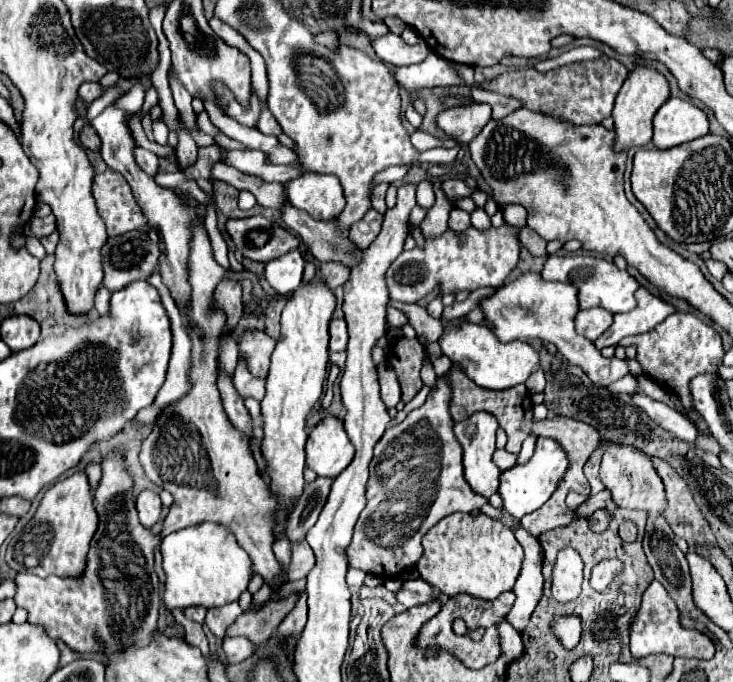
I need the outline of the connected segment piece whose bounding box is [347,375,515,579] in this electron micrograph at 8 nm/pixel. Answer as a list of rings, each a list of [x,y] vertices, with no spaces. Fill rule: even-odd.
[[[445,375],[437,377],[437,387],[429,393],[427,401],[419,407],[407,413],[405,421],[401,421],[395,427],[389,427],[383,437],[375,445],[375,453],[371,459],[371,477],[367,481],[367,505],[361,511],[361,517],[355,525],[355,533],[351,539],[351,545],[347,547],[347,561],[349,567],[361,569],[365,573],[373,573],[381,579],[397,577],[409,569],[415,567],[419,561],[423,547],[421,539],[423,535],[437,525],[443,517],[451,513],[471,513],[473,509],[479,509],[481,513],[499,519],[507,527],[515,523],[515,519],[495,507],[489,505],[489,499],[477,497],[473,489],[469,489],[465,477],[463,477],[463,465],[461,465],[461,445],[453,435],[453,419],[449,415],[449,399],[451,389],[447,385]]]

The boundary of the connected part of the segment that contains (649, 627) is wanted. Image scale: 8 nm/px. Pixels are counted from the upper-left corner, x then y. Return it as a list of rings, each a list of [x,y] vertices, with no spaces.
[[[653,581],[647,587],[647,591],[643,593],[641,609],[637,611],[637,617],[631,623],[631,655],[639,659],[655,653],[667,653],[671,657],[695,657],[695,659],[711,659],[715,655],[715,643],[705,633],[681,625],[679,609],[659,581]]]

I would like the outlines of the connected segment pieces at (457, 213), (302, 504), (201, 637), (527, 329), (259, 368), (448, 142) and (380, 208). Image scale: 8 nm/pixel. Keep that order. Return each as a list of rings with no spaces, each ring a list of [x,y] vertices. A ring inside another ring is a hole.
[[[453,207],[453,209],[451,209],[451,215],[449,215],[449,227],[451,227],[453,231],[457,231],[457,233],[463,231],[463,229],[467,229],[467,227],[471,227],[471,223],[469,223],[469,213]]]
[[[317,477],[313,483],[305,485],[301,499],[297,501],[297,505],[293,507],[293,511],[289,515],[287,537],[291,541],[305,539],[305,533],[315,525],[325,501],[327,501],[327,493],[331,489],[331,483],[333,483],[333,479]]]
[[[174,609],[171,613],[175,621],[184,627],[185,641],[193,647],[199,647],[203,657],[211,659],[211,651],[209,651],[209,645],[207,645],[207,639],[205,639],[205,633],[203,633],[201,625],[195,623],[195,621],[189,621],[180,609]]]
[[[527,273],[515,279],[513,283],[503,285],[495,291],[493,297],[485,299],[481,303],[483,321],[489,325],[491,333],[499,337],[499,341],[509,343],[515,339],[529,341],[529,339],[541,339],[545,343],[553,343],[559,353],[571,363],[583,369],[583,373],[595,383],[595,385],[611,385],[613,381],[619,381],[629,373],[627,363],[617,357],[603,357],[591,341],[575,333],[573,317],[577,313],[577,289],[567,283],[559,281],[543,281],[539,273]]]
[[[245,329],[239,335],[239,357],[245,361],[249,373],[257,379],[263,379],[267,375],[273,347],[275,339],[261,329]]]
[[[419,129],[411,135],[411,143],[415,145],[417,151],[427,151],[427,149],[433,149],[433,147],[453,147],[453,145],[455,145],[453,139],[443,139],[443,141],[439,141],[439,139],[435,139],[433,135],[427,135],[427,133],[419,131]]]
[[[381,183],[377,185],[372,191],[371,204],[372,208],[384,215],[387,211],[387,206],[385,203],[386,192],[389,187],[388,183]]]

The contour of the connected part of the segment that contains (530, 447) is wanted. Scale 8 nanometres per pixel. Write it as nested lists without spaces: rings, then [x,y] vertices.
[[[531,435],[531,437],[527,437],[527,439],[523,441],[523,449],[521,449],[521,453],[517,455],[517,463],[515,463],[515,465],[521,465],[523,461],[527,461],[529,455],[533,455],[533,451],[535,451],[535,439],[537,439],[537,437]]]

